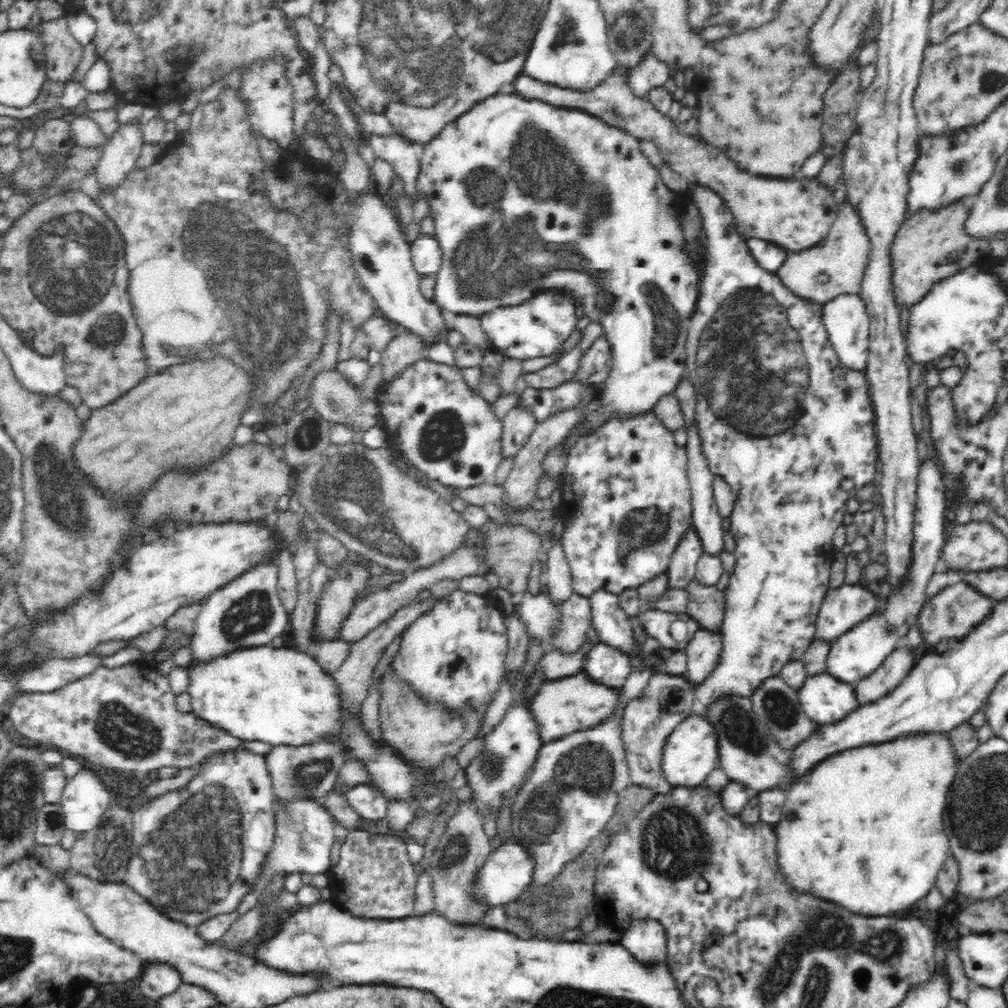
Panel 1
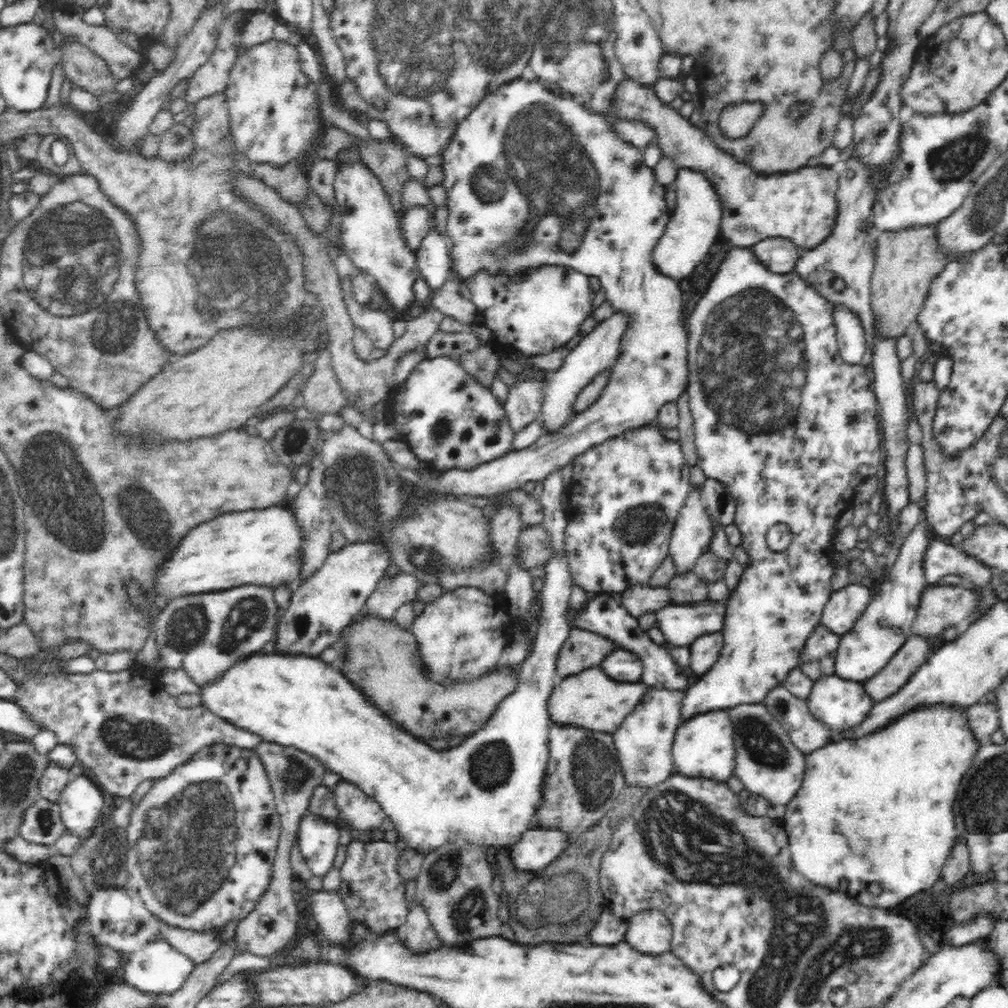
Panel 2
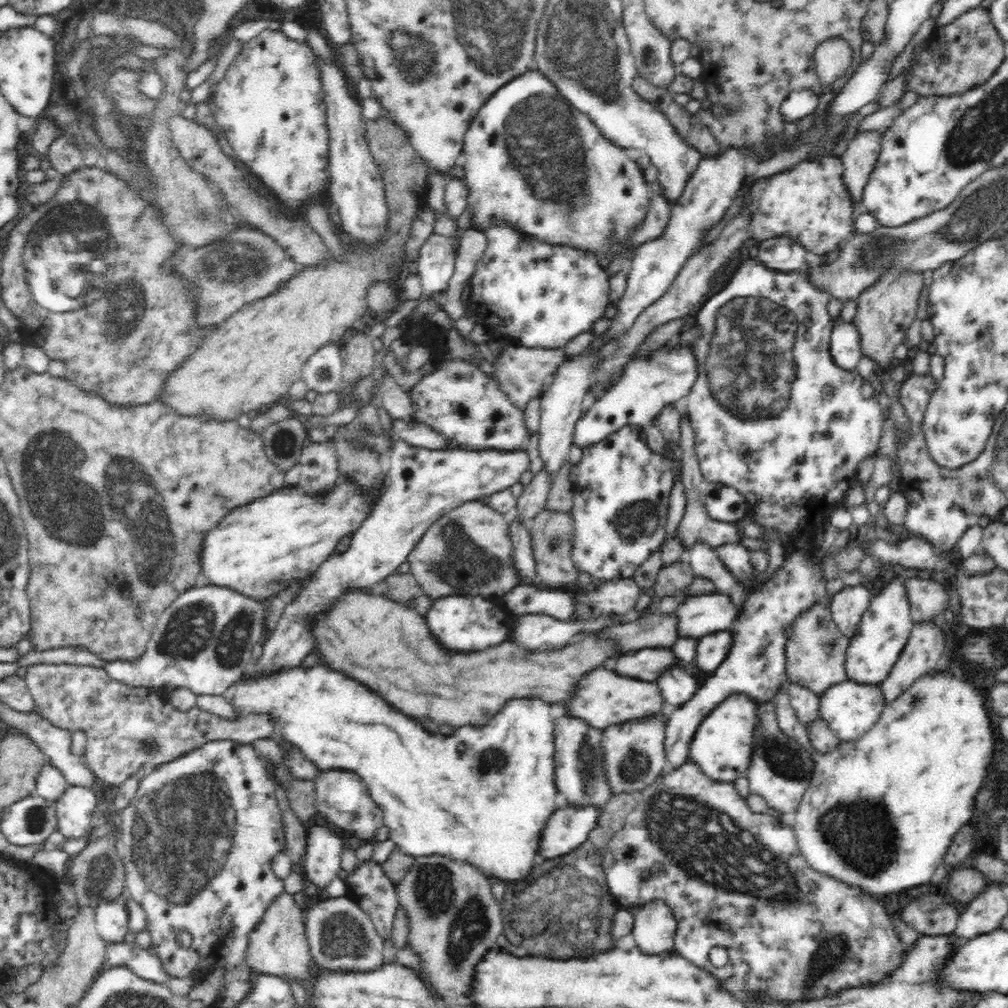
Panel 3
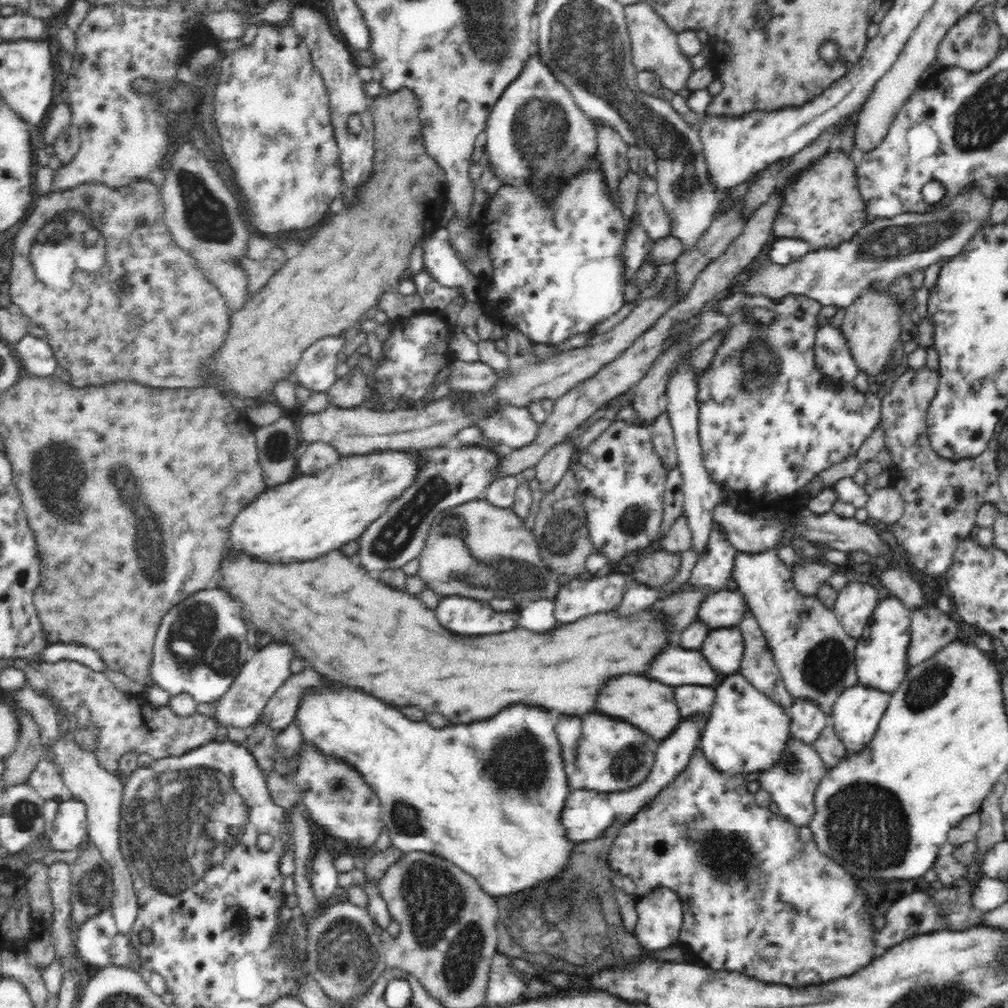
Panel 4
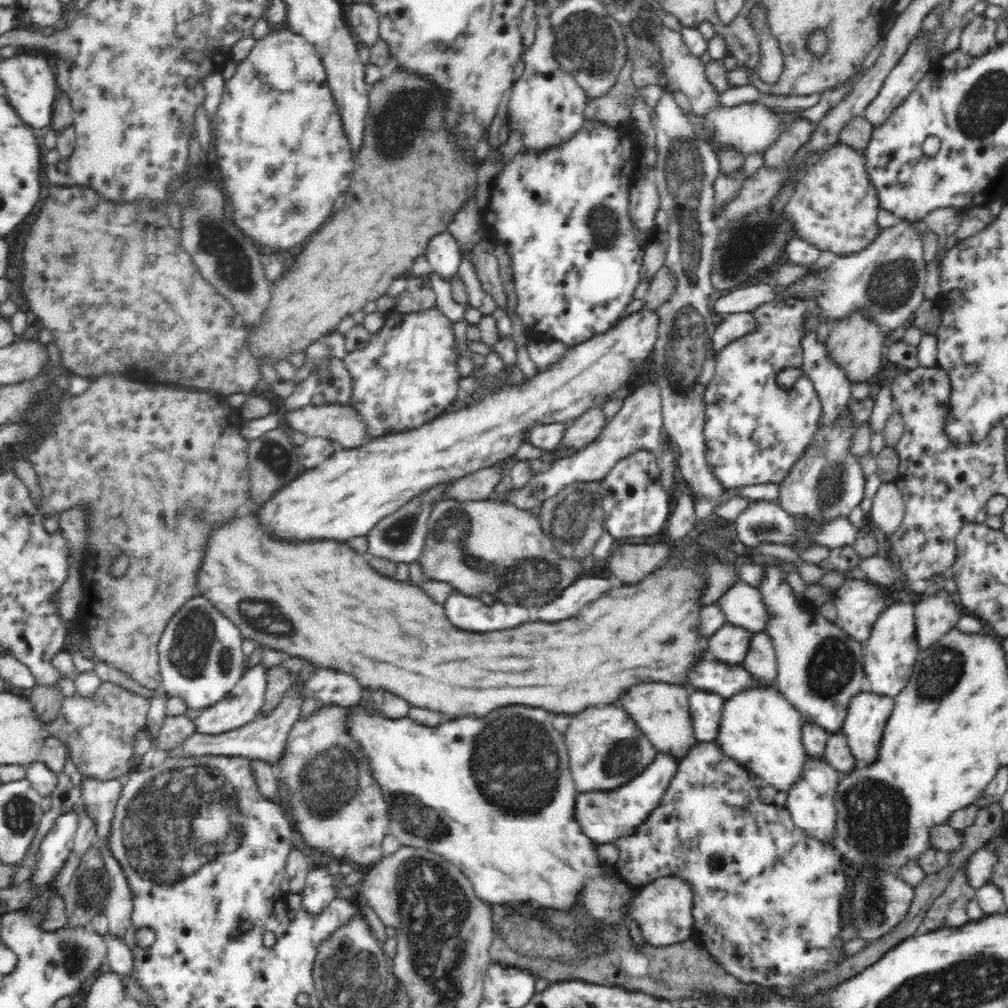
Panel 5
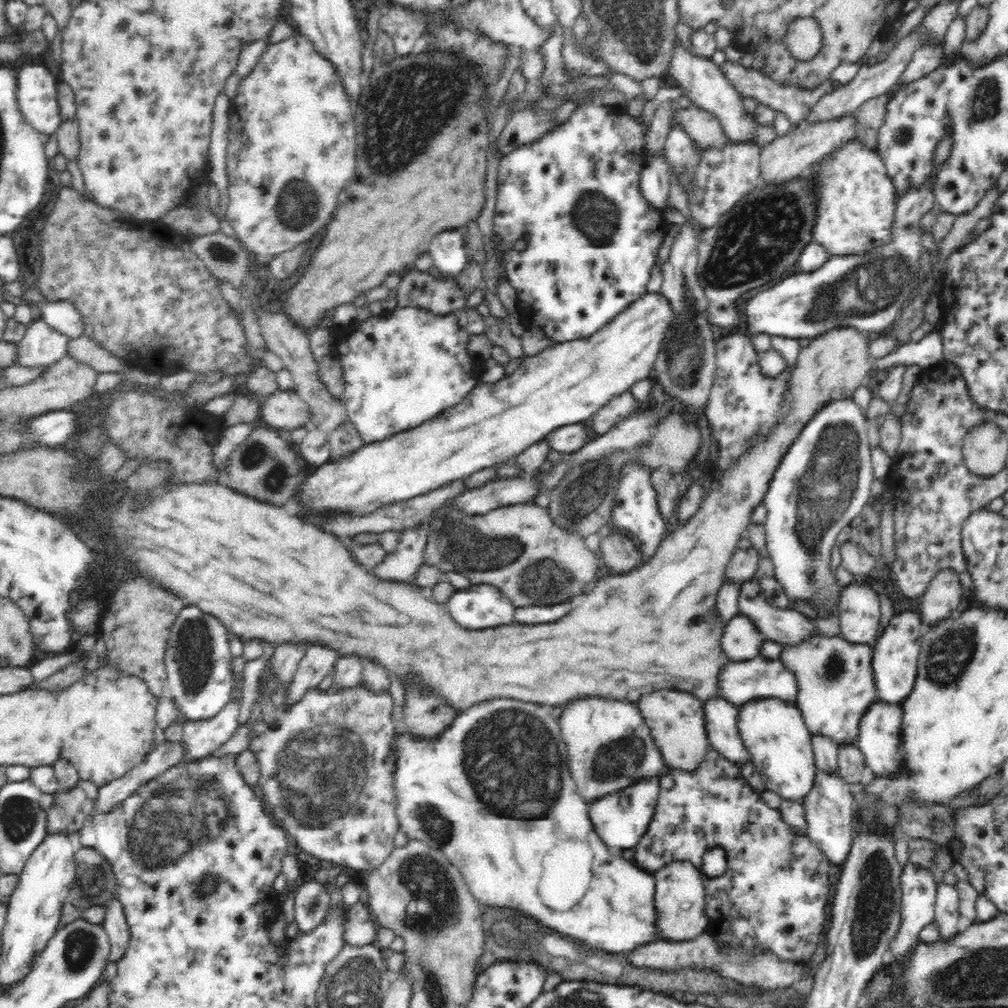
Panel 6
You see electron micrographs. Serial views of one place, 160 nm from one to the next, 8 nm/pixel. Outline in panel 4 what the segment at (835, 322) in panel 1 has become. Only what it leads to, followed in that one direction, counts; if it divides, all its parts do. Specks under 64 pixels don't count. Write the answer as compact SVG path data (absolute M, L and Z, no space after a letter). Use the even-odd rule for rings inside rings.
M829 324L816 334L816 363L830 381L840 382L838 385L854 380L860 371L844 331Z

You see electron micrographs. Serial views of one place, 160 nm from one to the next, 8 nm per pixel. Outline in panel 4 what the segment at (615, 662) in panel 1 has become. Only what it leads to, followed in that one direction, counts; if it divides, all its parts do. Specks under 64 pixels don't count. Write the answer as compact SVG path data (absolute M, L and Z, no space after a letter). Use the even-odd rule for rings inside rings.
M679 644L664 646L664 650L650 660L644 674L672 687L685 684L710 687L719 675L720 673L712 671L699 650L684 650Z

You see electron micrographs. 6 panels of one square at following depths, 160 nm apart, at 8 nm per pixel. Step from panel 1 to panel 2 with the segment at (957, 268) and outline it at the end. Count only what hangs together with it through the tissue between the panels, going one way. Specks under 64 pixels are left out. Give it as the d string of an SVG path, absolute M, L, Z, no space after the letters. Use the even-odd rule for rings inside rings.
M936 223L907 226L901 231L880 231L874 237L876 264L871 280L874 328L880 335L902 336L916 321L936 276L958 256L940 245Z

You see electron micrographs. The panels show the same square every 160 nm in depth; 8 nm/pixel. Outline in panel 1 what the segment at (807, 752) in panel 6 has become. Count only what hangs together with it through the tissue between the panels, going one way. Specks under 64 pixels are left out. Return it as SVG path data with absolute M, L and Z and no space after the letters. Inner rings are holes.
M699 711L688 716L668 735L659 758L659 772L671 787L694 788L718 765L717 738L712 726Z

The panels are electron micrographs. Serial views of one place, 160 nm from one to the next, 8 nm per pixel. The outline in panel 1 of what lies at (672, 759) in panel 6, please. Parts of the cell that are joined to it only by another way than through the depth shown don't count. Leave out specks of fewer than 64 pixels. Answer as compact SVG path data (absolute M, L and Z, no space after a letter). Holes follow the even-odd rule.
M583 672L571 677L542 683L528 700L528 710L542 744L554 742L574 732L596 726L611 715L617 691L592 682Z

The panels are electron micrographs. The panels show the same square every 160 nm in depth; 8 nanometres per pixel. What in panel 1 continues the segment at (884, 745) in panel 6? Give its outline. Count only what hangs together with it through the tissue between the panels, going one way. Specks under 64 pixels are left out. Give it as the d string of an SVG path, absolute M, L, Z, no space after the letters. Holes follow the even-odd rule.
M826 672L807 676L797 689L797 697L802 712L817 725L838 722L859 707L853 693L853 685L840 682Z

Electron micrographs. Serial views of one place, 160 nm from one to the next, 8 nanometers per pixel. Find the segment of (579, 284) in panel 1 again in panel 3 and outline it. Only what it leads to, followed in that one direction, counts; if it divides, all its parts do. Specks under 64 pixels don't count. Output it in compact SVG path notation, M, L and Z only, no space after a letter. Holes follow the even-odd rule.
M531 67L526 74L514 78L499 90L496 90L488 98L488 102L476 112L476 116L472 118L472 122L470 122L464 136L461 138L461 156L458 162L459 164L462 163L462 182L464 182L466 190L468 190L468 198L466 198L468 204L465 207L470 212L468 228L486 235L490 228L505 224L513 232L517 232L521 240L527 240L527 242L531 240L531 242L543 242L543 244L560 246L560 248L571 248L576 252L581 252L581 254L589 254L589 256L595 256L596 258L608 258L610 262L616 260L621 254L623 256L623 266L628 267L629 270L630 264L634 260L634 256L636 256L636 247L634 245L628 247L626 244L630 242L630 236L634 236L638 232L638 226L644 224L644 220L646 220L646 216L650 212L650 206L652 206L650 186L648 186L648 182L644 178L644 169L636 161L632 160L622 150L622 147L609 141L586 114L569 105L569 102L562 98L556 90L552 82L548 82L540 72L532 72ZM682 337L676 341L666 339L655 347L642 349L640 345L613 383L581 414L573 430L574 446L586 449L622 430L624 426L640 428L646 424L654 424L657 415L666 405L672 405L678 398L684 398L690 392L697 374L693 346L688 345L688 341L682 341ZM395 438L390 448L390 469L386 473L383 494L379 495L378 502L372 508L368 518L362 522L360 528L351 534L348 550L341 553L333 553L328 560L322 562L304 582L295 589L286 606L280 620L276 622L274 630L264 642L264 655L260 662L256 663L248 673L248 677L265 675L270 671L282 670L300 666L312 650L317 651L318 639L314 636L314 624L328 614L341 599L353 591L374 592L384 583L384 580L395 574L395 570L408 560L408 554L414 550L414 546L438 518L448 514L457 506L466 501L481 501L494 492L504 492L512 484L518 484L520 478L530 470L532 458L525 448L513 451L498 450L426 450L424 448L412 448L400 439Z

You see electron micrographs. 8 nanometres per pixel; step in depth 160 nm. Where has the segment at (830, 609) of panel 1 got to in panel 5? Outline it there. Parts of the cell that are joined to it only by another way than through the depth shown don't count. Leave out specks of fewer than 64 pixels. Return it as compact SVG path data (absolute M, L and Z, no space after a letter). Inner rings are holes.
M848 579L834 591L837 610L835 623L862 644L871 631L873 622L886 608L884 593L876 584L863 579Z

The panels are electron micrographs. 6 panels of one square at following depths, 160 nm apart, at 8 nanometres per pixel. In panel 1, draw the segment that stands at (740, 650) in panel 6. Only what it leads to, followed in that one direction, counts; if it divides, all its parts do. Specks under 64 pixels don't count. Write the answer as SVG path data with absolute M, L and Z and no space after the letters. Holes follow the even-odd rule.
M700 628L682 650L687 659L686 678L700 684L717 670L722 655L721 634Z

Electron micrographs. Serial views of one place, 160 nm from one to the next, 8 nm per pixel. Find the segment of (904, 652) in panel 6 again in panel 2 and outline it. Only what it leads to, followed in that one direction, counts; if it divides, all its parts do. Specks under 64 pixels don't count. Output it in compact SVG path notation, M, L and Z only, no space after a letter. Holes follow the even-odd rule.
M921 509L920 520L902 542L898 559L880 585L880 590L855 625L839 637L834 660L836 676L850 681L865 681L880 672L907 638L913 634L913 623L923 595L932 586L924 572L928 550L931 548L931 543L936 540L930 528L926 511Z

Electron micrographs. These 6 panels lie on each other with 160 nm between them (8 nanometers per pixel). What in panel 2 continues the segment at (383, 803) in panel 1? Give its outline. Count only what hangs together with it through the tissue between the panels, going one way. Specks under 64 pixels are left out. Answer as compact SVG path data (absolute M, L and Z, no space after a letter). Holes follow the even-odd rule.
M344 780L336 784L335 802L340 811L340 819L346 820L350 828L357 830L380 829L386 816L381 805L368 796L354 783Z

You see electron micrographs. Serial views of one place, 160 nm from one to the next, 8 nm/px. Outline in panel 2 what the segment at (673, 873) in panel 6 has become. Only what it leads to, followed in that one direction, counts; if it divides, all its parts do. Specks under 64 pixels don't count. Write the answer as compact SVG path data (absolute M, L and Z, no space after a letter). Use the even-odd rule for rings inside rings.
M659 910L636 913L626 923L625 941L637 952L658 957L671 950L673 928Z

